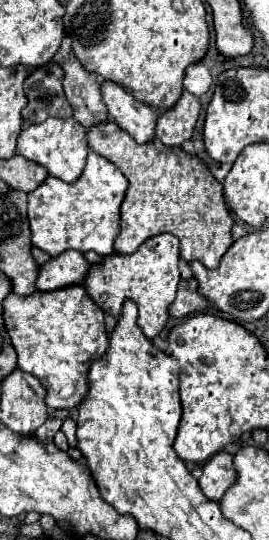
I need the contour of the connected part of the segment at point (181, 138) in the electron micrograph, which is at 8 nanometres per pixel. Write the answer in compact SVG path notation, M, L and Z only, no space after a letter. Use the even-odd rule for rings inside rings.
M183 91L177 105L165 111L157 121L157 139L165 147L181 147L191 139L195 123L201 113L201 103L189 91Z

